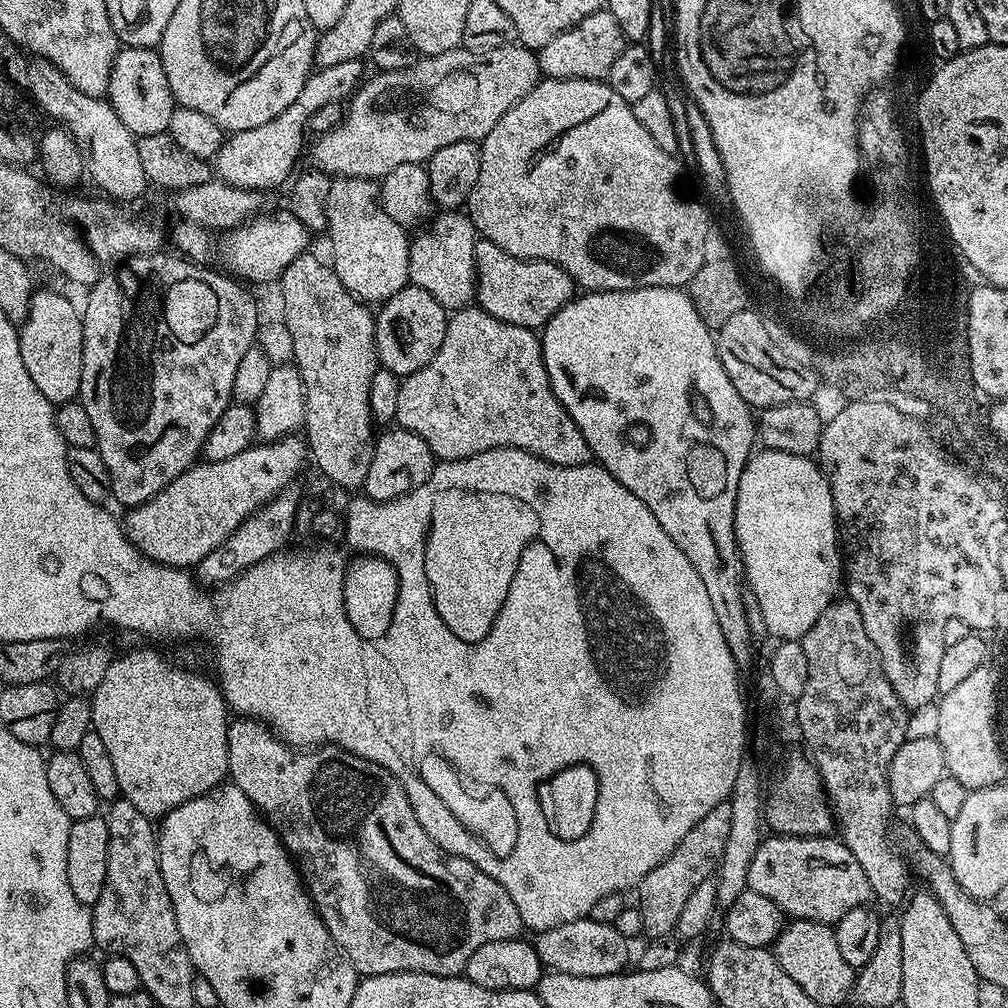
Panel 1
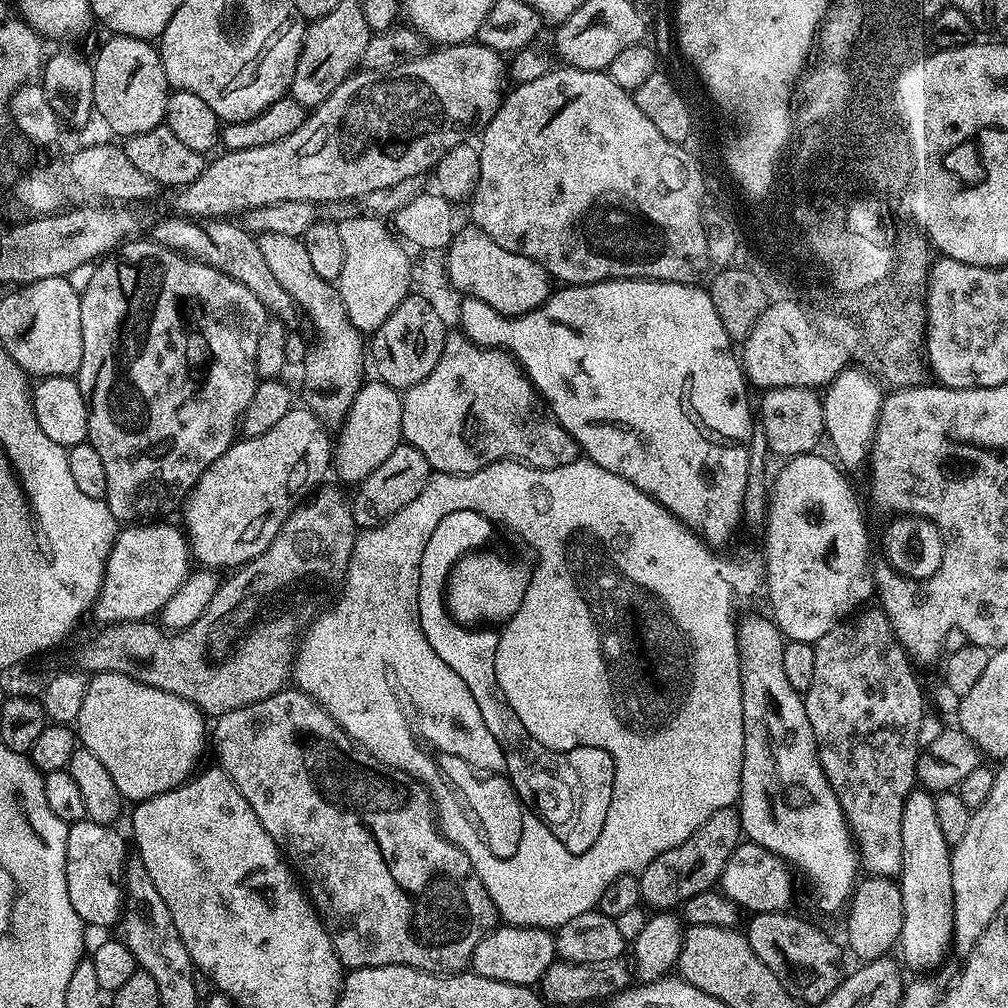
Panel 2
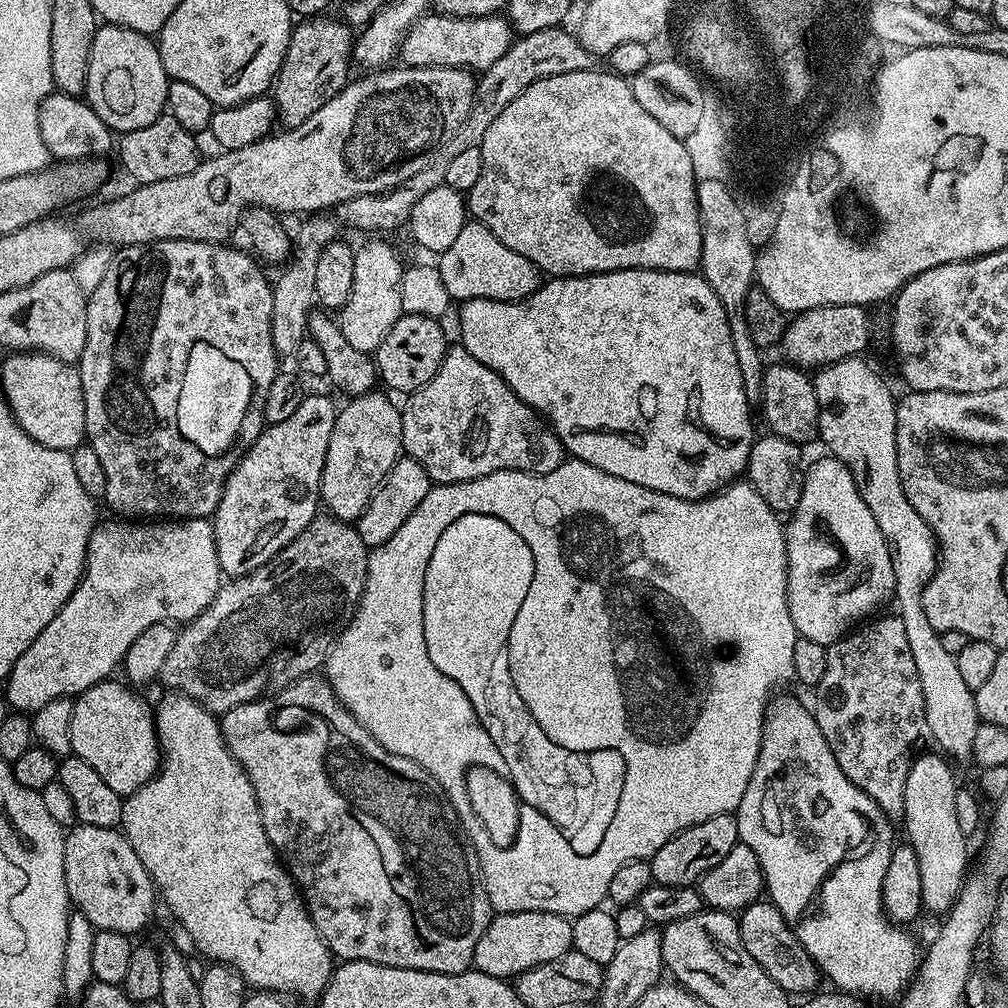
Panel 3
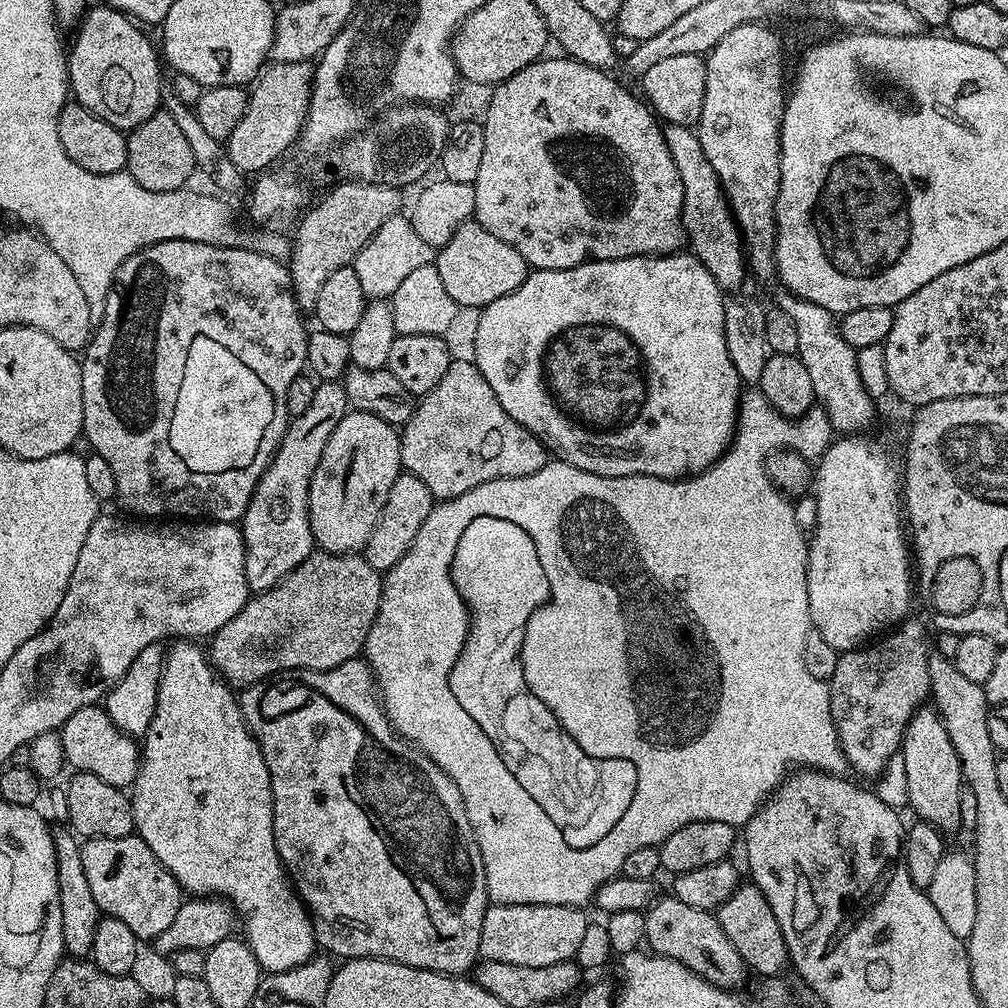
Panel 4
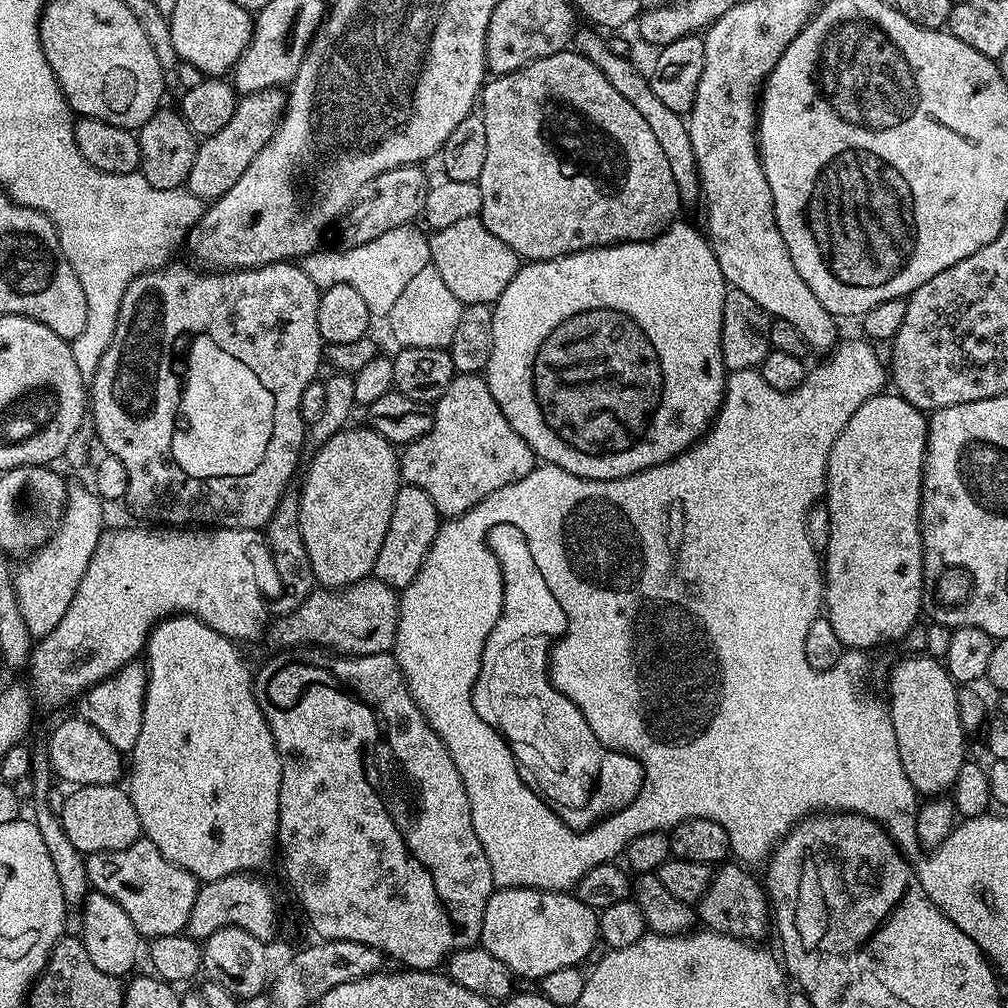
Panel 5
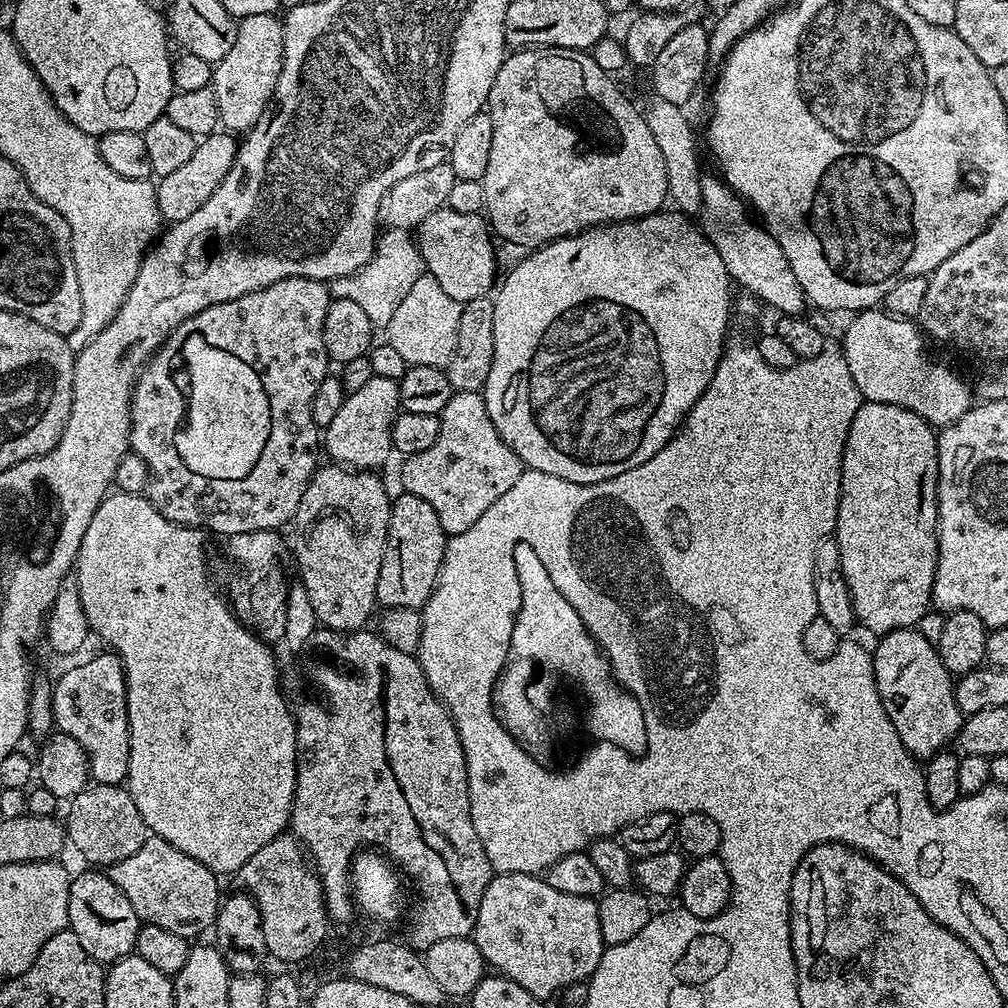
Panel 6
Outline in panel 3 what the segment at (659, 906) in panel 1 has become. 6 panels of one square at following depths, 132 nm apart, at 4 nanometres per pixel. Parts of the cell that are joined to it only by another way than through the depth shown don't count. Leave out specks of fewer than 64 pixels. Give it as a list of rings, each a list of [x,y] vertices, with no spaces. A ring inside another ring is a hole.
[[[725,814],[715,816],[706,822],[698,822],[686,830],[682,830],[662,850],[658,850],[651,858],[652,879],[655,883],[679,888],[691,888],[709,872],[739,841],[740,835],[736,829],[735,815]]]

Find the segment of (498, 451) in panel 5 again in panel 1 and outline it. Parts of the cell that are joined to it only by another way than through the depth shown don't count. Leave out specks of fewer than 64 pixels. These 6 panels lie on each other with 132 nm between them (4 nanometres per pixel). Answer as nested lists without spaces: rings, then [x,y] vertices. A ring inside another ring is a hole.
[[[478,306],[455,309],[448,317],[446,338],[442,338],[438,354],[422,370],[401,379],[395,423],[418,434],[440,462],[470,458],[491,448],[521,448],[559,468],[582,466],[594,460],[582,430],[578,430],[550,386],[540,336],[531,328],[502,322]]]

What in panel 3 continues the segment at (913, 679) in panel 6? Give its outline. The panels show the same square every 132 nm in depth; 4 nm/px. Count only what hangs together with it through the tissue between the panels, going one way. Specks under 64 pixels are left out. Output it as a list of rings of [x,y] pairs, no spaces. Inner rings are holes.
[[[928,752],[925,756],[917,755],[913,759],[912,769],[906,778],[902,827],[908,831],[907,843],[911,844],[914,852],[918,854],[919,866],[922,870],[924,908],[932,912],[941,910],[947,914],[964,888],[966,873],[969,871],[970,840],[958,827],[958,817],[954,811],[958,781],[952,773],[953,765],[943,755],[933,752]]]

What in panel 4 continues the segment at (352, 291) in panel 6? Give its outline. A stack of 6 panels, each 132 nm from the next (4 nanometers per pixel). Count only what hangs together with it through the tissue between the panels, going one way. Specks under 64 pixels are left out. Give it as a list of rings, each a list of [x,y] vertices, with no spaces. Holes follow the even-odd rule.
[[[397,214],[379,227],[374,238],[357,254],[352,267],[358,274],[365,297],[389,299],[412,271],[431,263],[433,258],[434,248],[417,234],[409,217]]]

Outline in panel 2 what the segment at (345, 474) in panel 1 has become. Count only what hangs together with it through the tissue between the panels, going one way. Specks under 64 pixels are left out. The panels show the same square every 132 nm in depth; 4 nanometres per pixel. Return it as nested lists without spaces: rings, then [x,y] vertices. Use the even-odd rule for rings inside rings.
[[[261,233],[257,240],[274,278],[295,300],[297,309],[309,320],[316,337],[307,345],[302,371],[304,371],[303,407],[309,408],[326,426],[339,426],[350,410],[361,384],[365,383],[366,340],[350,322],[339,287],[321,278],[311,265],[301,237],[288,234]]]

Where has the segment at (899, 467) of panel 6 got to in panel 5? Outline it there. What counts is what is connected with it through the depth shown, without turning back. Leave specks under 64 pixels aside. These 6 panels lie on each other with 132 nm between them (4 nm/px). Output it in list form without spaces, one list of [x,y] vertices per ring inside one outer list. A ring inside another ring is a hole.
[[[881,394],[871,396],[858,410],[854,410],[854,418],[846,422],[842,434],[834,442],[828,459],[828,473],[824,483],[823,499],[828,500],[828,553],[822,556],[824,574],[824,599],[826,615],[830,626],[834,626],[834,634],[843,642],[848,650],[869,650],[879,644],[888,644],[891,640],[903,641],[911,628],[917,627],[920,616],[920,603],[924,600],[924,540],[920,537],[920,495],[924,481],[924,457],[928,455],[928,420],[925,413],[906,402],[898,394]]]

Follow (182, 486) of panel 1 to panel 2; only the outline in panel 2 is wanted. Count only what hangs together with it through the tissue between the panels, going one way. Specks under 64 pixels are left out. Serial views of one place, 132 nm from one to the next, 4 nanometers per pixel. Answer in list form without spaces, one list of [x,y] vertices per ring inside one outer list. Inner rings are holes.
[[[294,406],[273,428],[266,430],[266,434],[244,436],[233,442],[231,446],[201,474],[198,478],[198,482],[192,487],[191,492],[189,492],[188,499],[185,500],[182,505],[182,513],[184,512],[184,524],[182,523],[182,528],[186,533],[191,555],[195,557],[195,559],[197,556],[197,558],[204,563],[201,565],[203,565],[205,569],[221,570],[220,568],[228,568],[227,570],[235,570],[242,564],[249,564],[258,554],[262,554],[262,550],[266,550],[266,546],[270,546],[270,542],[274,542],[278,530],[282,530],[286,518],[290,518],[290,514],[296,509],[297,504],[305,499],[309,493],[325,483],[326,477],[324,477],[324,475],[330,472],[330,465],[334,460],[334,444],[330,436],[328,440],[328,432],[329,429],[326,425],[324,425],[309,408]]]

